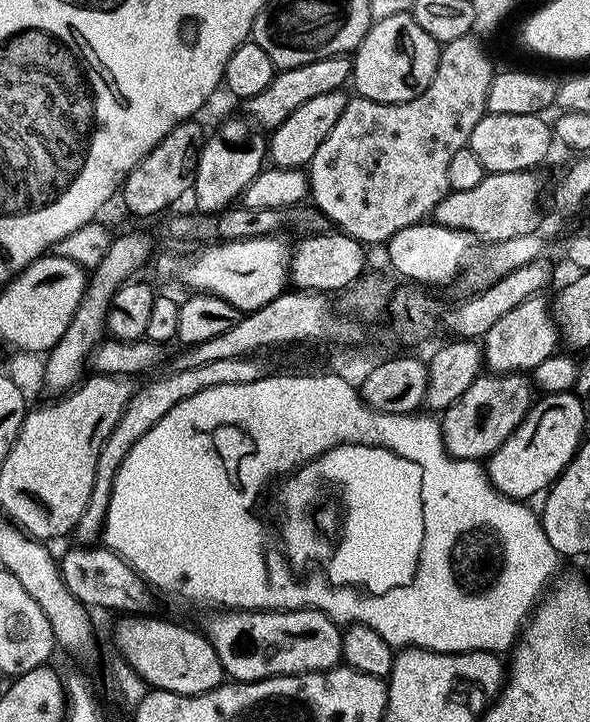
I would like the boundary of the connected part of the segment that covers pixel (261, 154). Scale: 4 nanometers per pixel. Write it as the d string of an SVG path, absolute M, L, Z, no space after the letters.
M241 116L222 121L213 132L207 133L201 146L200 160L196 166L194 195L196 194L195 207L203 213L216 214L239 201L246 186L250 186L250 182L254 182L256 175L265 167L265 133L257 130L251 119Z

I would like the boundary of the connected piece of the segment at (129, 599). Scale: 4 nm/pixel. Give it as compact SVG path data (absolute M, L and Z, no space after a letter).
M76 546L64 557L60 556L58 563L61 578L70 594L85 604L89 609L117 608L120 614L138 614L145 611L148 602L154 597L153 589L139 576L118 553L107 546Z

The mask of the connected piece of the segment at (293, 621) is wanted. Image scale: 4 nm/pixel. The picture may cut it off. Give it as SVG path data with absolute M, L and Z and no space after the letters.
M295 608L289 612L220 610L209 616L212 617L206 635L218 654L218 662L222 662L225 677L232 680L325 672L341 663L344 645L341 625L316 608Z

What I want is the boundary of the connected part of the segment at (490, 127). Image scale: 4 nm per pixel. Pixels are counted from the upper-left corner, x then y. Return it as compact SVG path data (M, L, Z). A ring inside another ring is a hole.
M488 112L474 126L474 134L470 134L468 147L478 154L478 162L482 162L485 173L526 171L535 169L548 156L554 147L553 125L540 114L496 114Z

